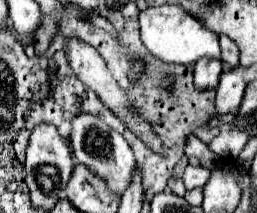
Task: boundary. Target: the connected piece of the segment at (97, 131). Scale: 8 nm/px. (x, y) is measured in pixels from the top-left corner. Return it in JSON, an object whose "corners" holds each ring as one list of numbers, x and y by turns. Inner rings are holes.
{"corners":[[79,112,71,120,71,148,73,148,77,162,87,164,99,176,107,176,107,182,117,192,123,192,123,188,127,188,127,184,131,182,131,166,135,166,133,152,127,140,119,132,109,128,101,118,87,114,87,112]]}

